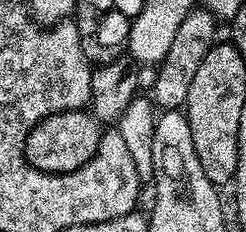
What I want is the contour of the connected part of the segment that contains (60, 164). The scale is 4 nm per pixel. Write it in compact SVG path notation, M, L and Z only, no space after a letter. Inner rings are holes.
M119 59L104 64L97 64L92 70L92 99L90 109L96 112L96 117L91 117L84 109L71 109L50 115L42 119L30 131L24 148L24 158L35 169L43 173L69 173L78 171L86 163L94 159L100 146L102 124L119 122L122 111L131 103L137 92L136 84L140 77L136 74L137 66L131 60ZM136 89L136 90L135 90ZM100 120L100 121L99 121Z

